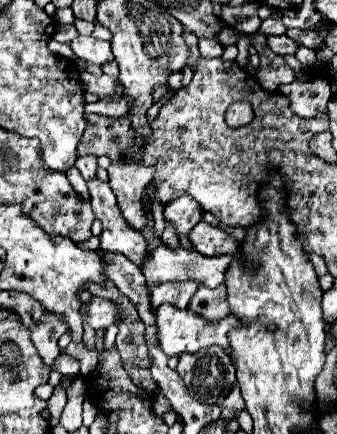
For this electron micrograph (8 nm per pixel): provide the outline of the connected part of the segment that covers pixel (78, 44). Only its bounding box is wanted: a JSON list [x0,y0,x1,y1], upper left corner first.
[71,36,115,66]

